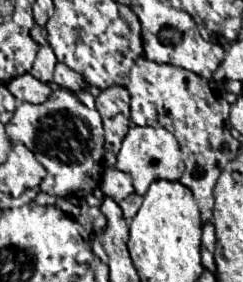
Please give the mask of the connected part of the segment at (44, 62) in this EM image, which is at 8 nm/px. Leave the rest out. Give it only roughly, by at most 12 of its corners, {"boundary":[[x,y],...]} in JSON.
{"boundary":[[45,44],[37,52],[31,76],[49,84],[57,56]]}

